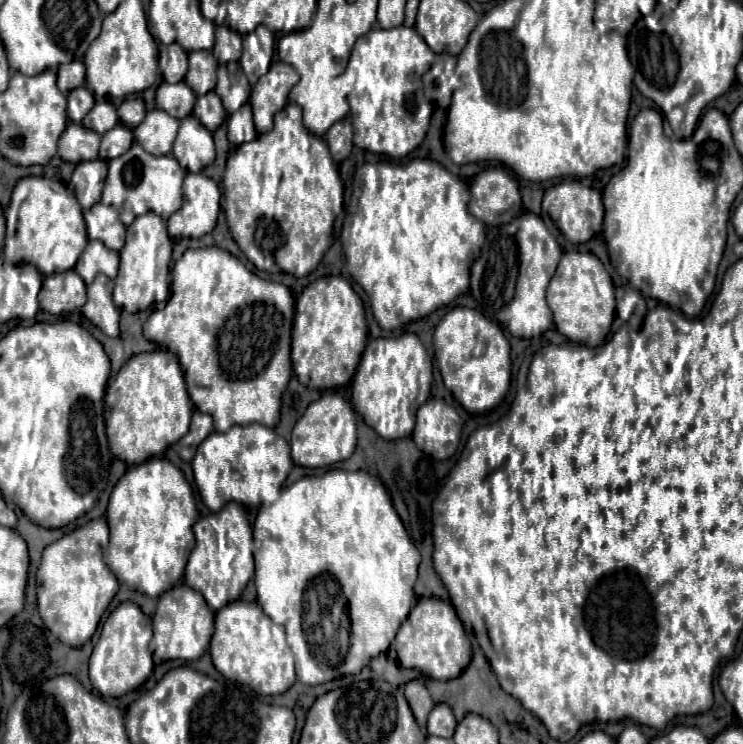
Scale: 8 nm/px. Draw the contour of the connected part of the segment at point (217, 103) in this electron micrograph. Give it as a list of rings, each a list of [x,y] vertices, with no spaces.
[[[209,92],[201,98],[197,98],[197,104],[193,108],[193,116],[197,116],[201,120],[201,124],[205,124],[205,128],[215,132],[223,124],[223,120],[227,118],[227,112],[221,104],[221,98],[215,92]]]

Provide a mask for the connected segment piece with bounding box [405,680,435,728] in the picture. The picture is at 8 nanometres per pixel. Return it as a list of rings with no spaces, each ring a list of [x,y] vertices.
[[[411,680],[405,684],[405,698],[409,700],[409,706],[417,718],[417,722],[421,724],[421,728],[425,728],[427,724],[427,716],[433,710],[435,702],[429,696],[429,690],[425,688],[423,682],[419,680]]]

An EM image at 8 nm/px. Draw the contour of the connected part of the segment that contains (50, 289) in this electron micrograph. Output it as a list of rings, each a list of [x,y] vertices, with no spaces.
[[[75,270],[45,276],[39,306],[49,314],[79,310],[85,304],[85,282]]]

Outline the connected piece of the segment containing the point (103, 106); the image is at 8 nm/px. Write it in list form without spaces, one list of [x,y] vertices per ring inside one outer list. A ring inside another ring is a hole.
[[[99,102],[93,106],[93,110],[83,118],[85,128],[93,128],[97,134],[105,134],[109,128],[117,126],[117,110],[109,102]]]

